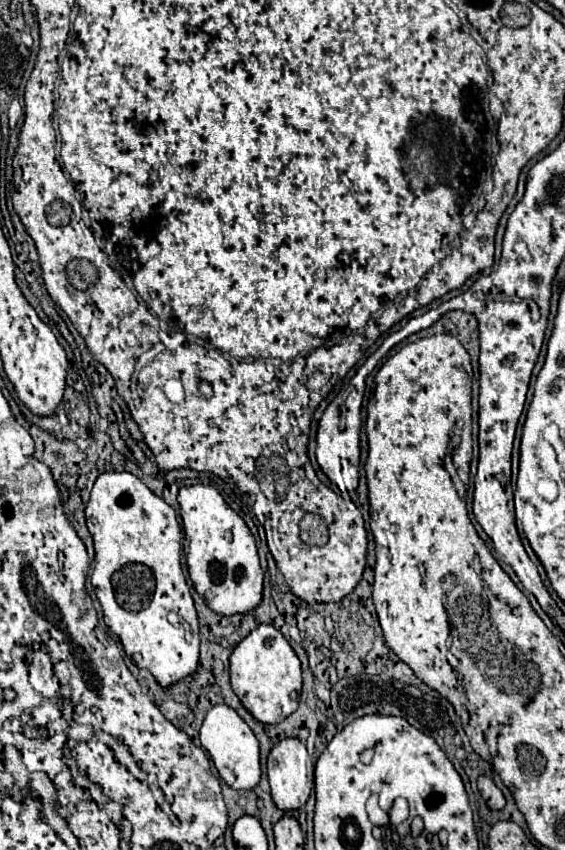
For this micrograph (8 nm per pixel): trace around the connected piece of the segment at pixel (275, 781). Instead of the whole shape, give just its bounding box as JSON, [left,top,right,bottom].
[267,738,313,810]

